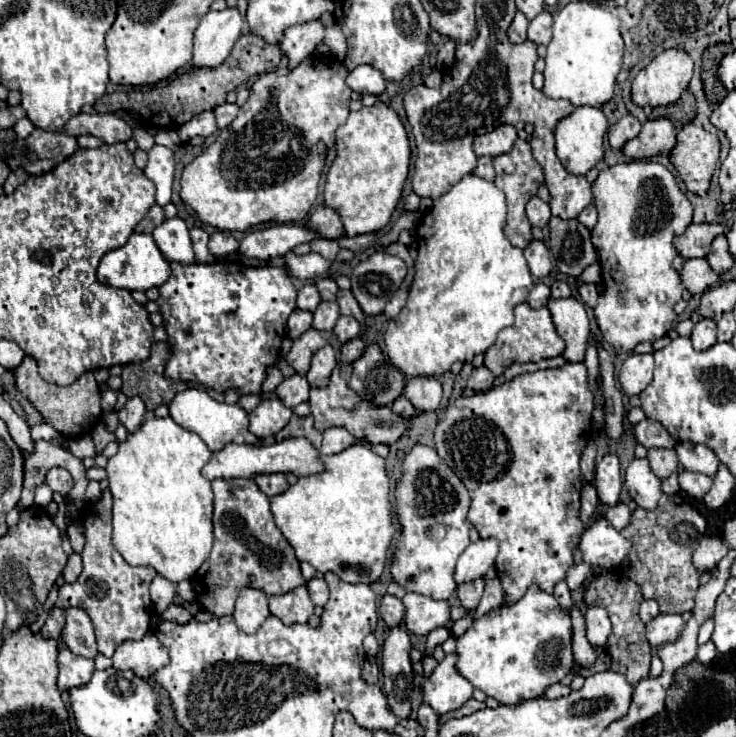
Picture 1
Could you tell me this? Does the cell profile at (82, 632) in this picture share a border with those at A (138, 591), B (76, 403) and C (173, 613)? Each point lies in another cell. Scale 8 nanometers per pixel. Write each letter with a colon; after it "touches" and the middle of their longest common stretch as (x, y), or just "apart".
A: touches (91, 623)
B: apart
C: apart

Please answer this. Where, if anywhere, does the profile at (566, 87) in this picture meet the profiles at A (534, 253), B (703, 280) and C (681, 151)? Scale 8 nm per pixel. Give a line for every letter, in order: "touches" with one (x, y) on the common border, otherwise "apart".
A: apart
B: apart
C: apart

